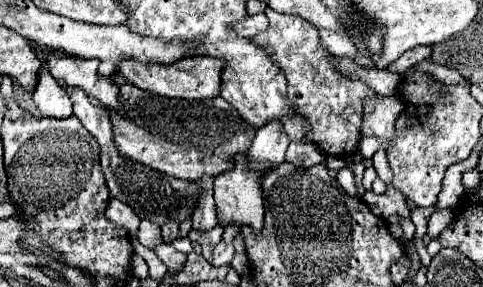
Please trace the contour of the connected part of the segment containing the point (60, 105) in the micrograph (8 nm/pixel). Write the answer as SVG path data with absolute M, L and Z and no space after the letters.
M38 48L36 54L42 60L42 70L38 74L36 88L32 92L32 98L42 112L42 116L50 118L68 118L72 114L72 102L68 98L68 92L52 78L52 74L46 68L46 58L48 58L48 48Z

